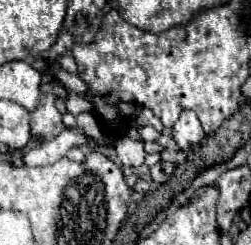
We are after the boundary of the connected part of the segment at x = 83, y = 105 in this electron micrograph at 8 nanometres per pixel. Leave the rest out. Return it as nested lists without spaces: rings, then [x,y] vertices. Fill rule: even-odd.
[[[69,92],[69,98],[67,98],[67,110],[71,112],[71,114],[81,114],[81,112],[89,112],[93,106],[91,106],[91,102],[87,100],[87,98],[81,98],[81,96],[77,96],[75,92]]]

